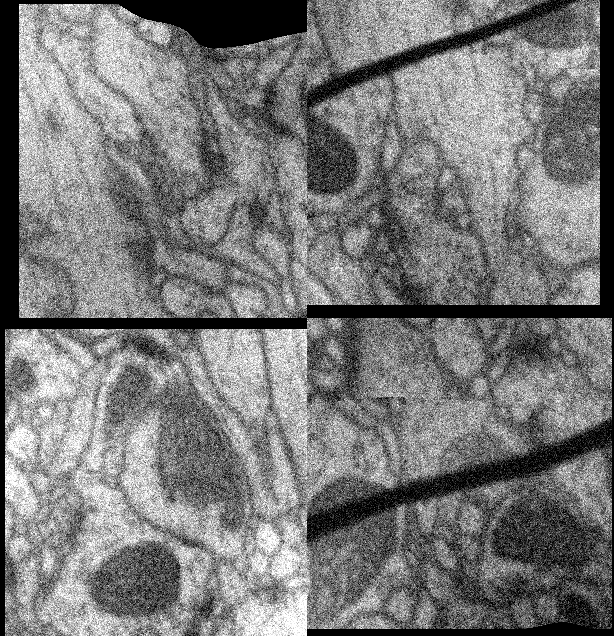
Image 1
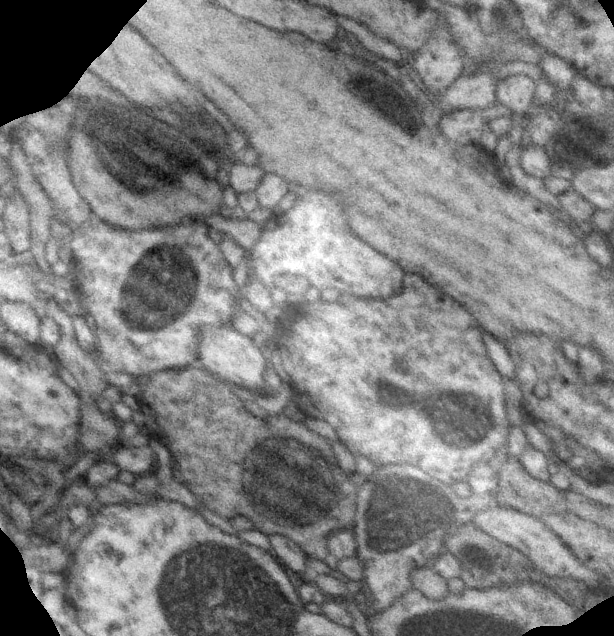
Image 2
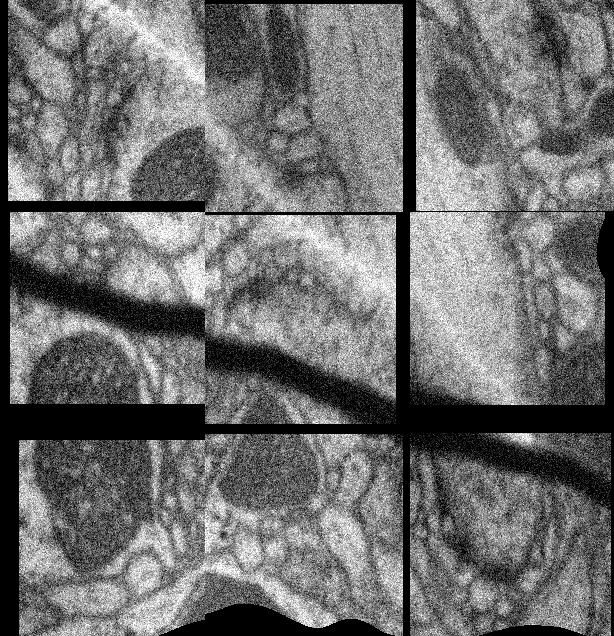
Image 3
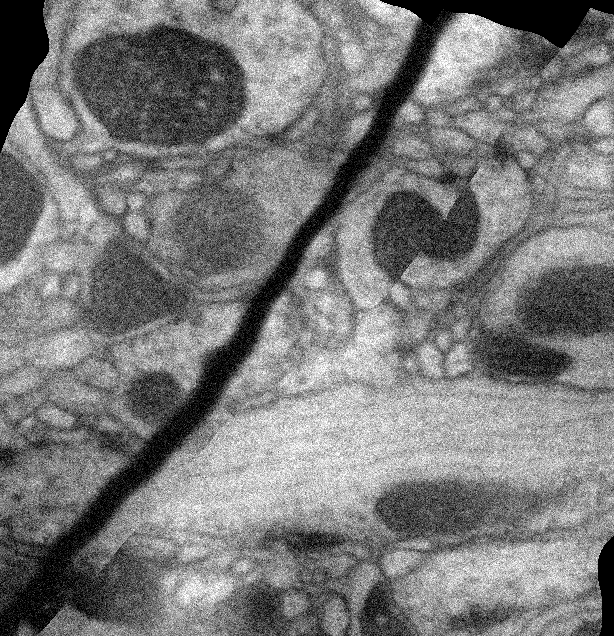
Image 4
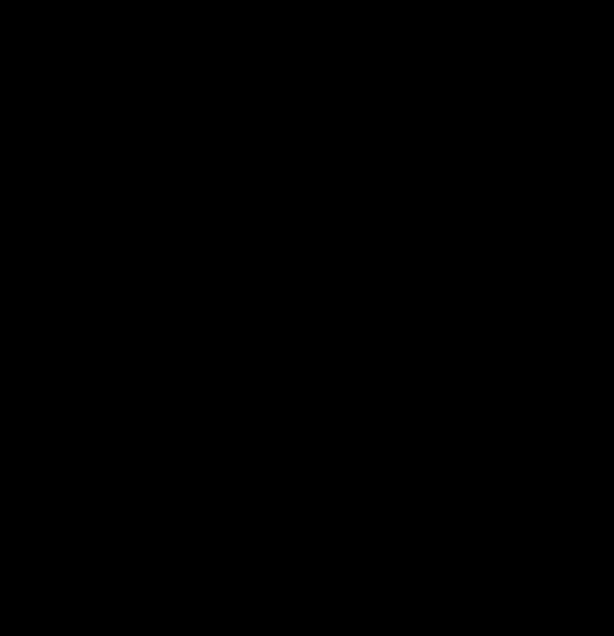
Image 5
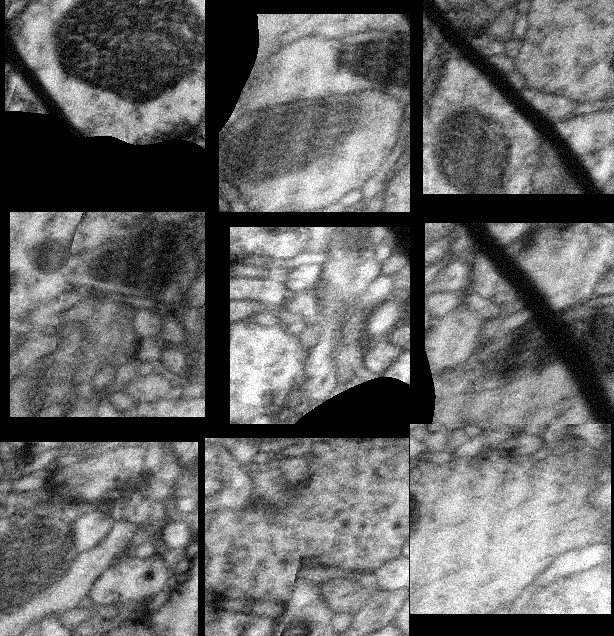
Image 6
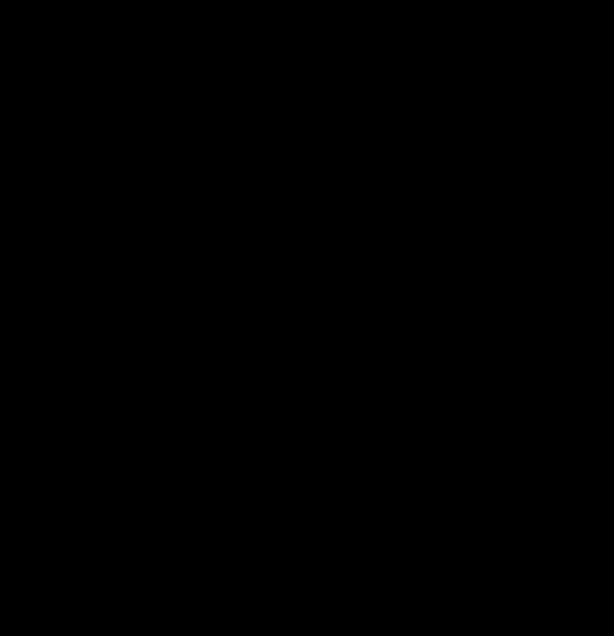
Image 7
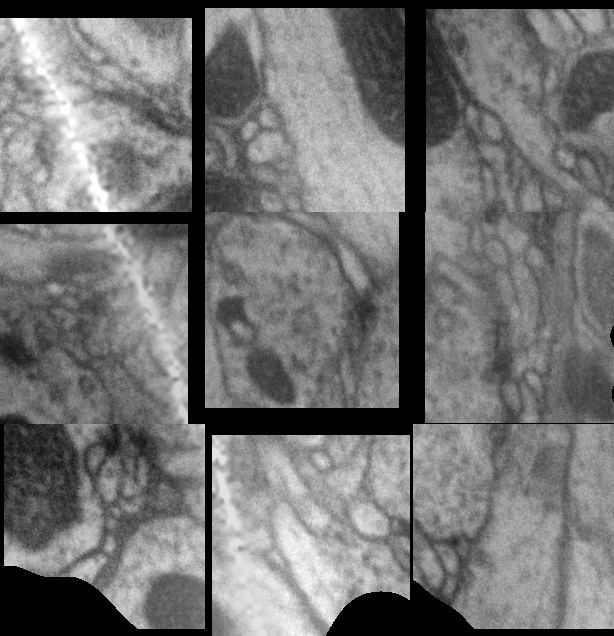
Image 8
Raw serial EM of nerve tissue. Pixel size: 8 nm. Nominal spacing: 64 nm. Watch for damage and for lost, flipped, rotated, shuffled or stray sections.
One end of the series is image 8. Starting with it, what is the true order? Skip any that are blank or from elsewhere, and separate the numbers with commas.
8, 6, 4, 3, 2, 1

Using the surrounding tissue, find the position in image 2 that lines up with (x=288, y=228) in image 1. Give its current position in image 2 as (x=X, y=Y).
(x=505, y=7)

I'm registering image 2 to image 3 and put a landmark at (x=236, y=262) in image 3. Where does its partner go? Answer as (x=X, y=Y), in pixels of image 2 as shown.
(x=260, y=305)

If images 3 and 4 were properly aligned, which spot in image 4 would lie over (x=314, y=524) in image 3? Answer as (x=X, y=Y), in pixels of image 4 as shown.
(x=64, y=325)

